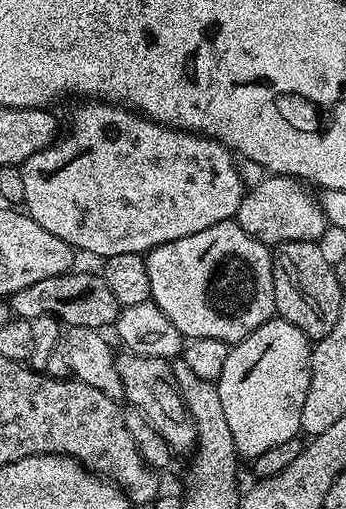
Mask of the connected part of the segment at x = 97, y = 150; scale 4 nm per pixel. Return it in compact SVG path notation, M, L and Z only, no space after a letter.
M88 100L81 106L84 107L80 110L80 130L74 131L73 134L65 133L42 152L30 156L30 160L26 160L23 166L19 167L25 188L23 209L35 222L42 224L46 232L54 232L54 236L58 236L58 240L62 240L67 246L77 251L85 250L88 254L97 254L97 259L103 260L110 256L122 256L122 252L147 255L148 251L156 246L170 244L170 240L182 240L182 236L194 236L194 232L202 232L202 228L210 228L219 222L235 219L246 193L246 185L244 186L243 180L240 179L240 170L236 167L237 159L228 147L213 138L205 138L202 134L189 134L186 130L163 126L162 123L153 122L152 119L137 114L135 110L119 104Z

